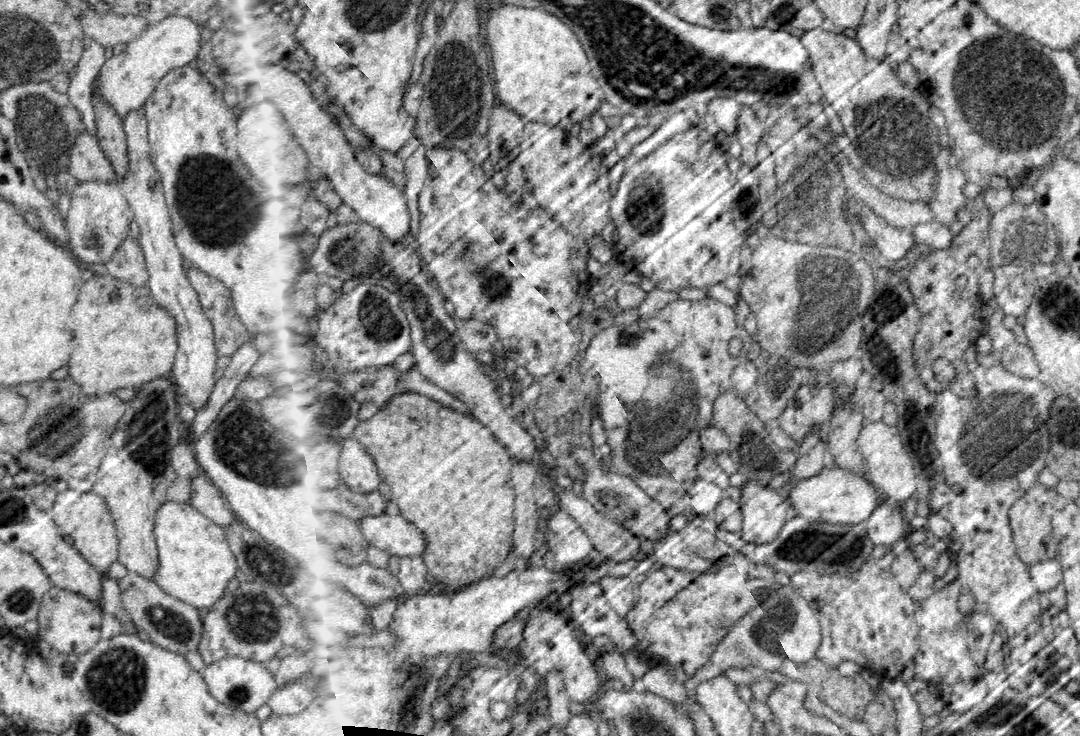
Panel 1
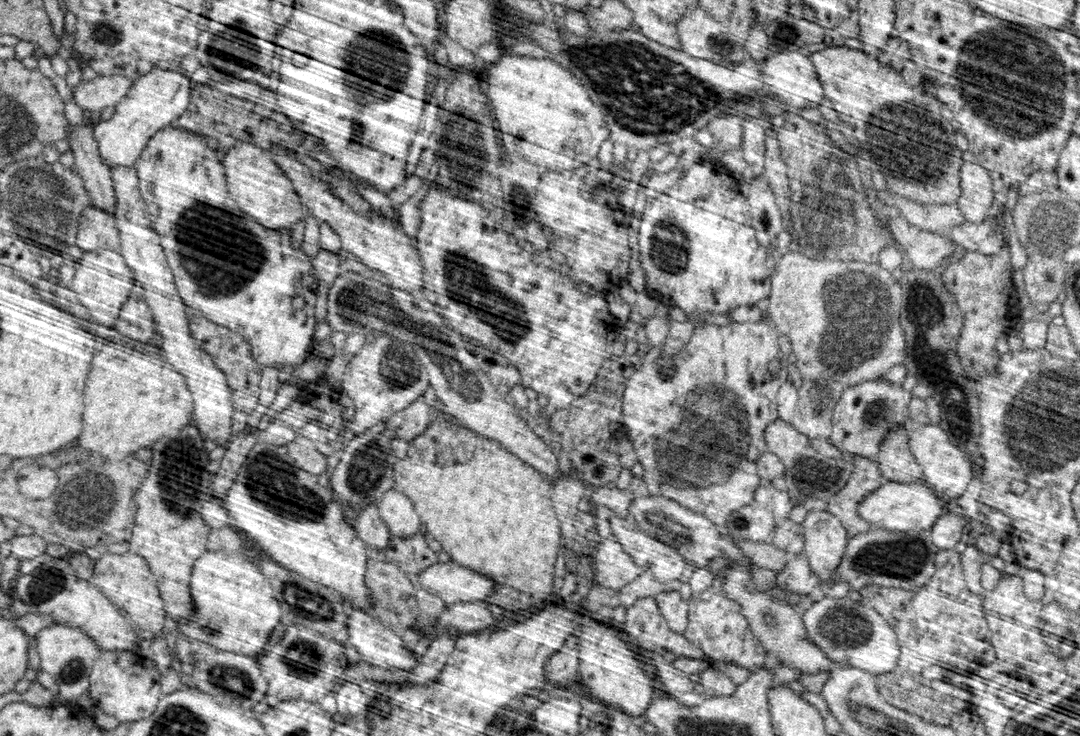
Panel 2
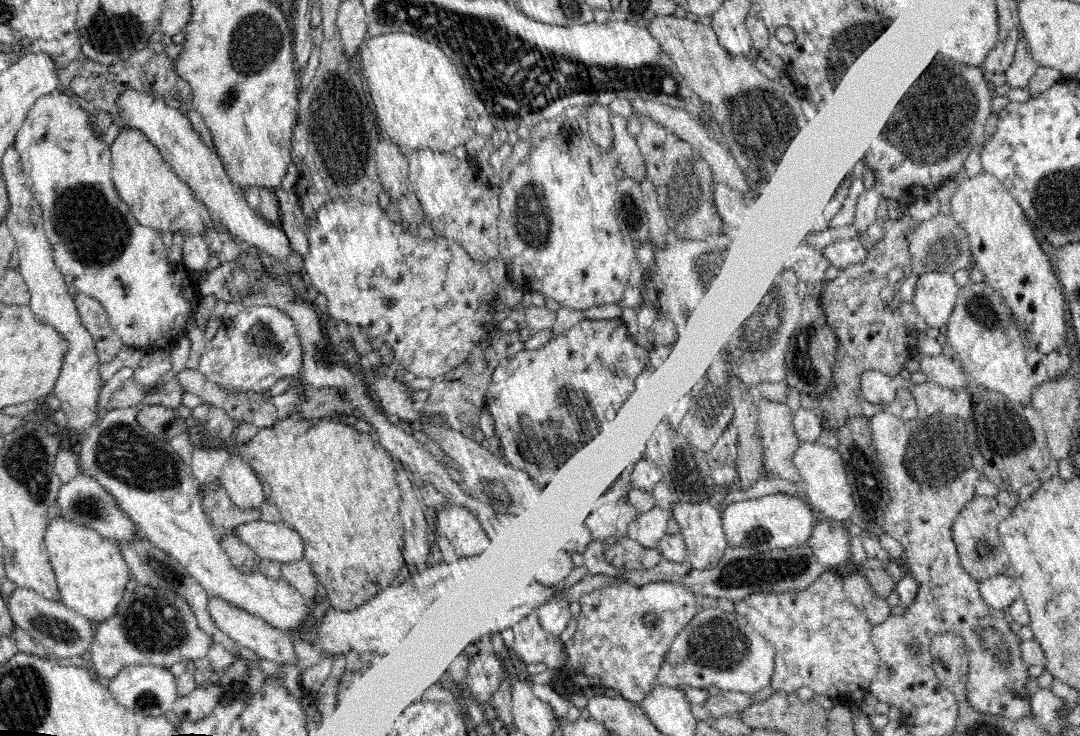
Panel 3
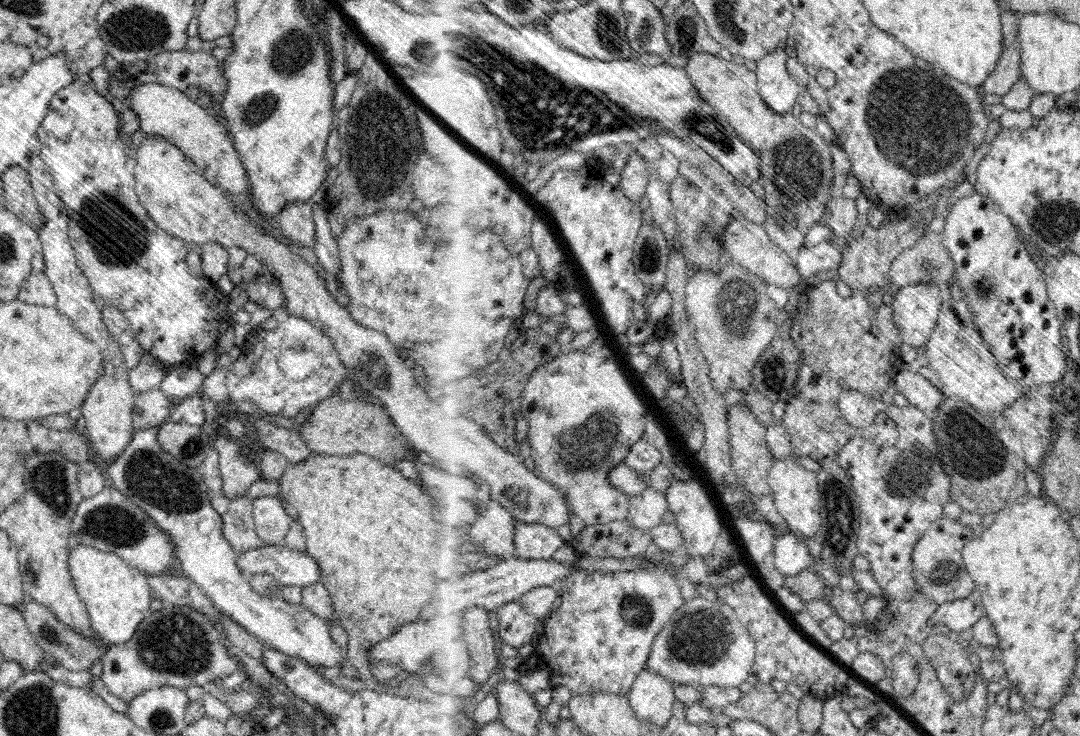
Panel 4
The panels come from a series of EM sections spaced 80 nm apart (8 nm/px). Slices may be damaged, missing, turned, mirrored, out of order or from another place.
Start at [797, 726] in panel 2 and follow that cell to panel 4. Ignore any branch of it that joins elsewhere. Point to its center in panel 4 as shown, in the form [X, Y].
[653, 697]

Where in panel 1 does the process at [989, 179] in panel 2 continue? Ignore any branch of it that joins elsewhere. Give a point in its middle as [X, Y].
[950, 198]

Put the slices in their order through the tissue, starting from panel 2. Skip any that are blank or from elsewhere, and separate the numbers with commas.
2, 1, 3, 4

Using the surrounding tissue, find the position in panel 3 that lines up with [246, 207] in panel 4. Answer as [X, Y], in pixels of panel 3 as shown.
[219, 203]

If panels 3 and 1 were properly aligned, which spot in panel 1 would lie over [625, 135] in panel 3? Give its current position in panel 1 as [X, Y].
[752, 136]

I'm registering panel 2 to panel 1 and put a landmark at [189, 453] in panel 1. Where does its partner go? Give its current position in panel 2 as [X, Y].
[221, 506]

